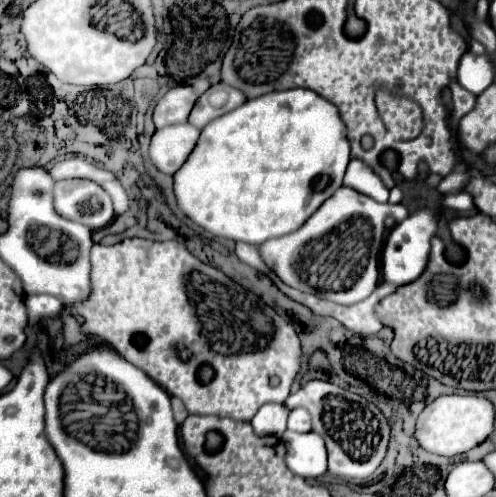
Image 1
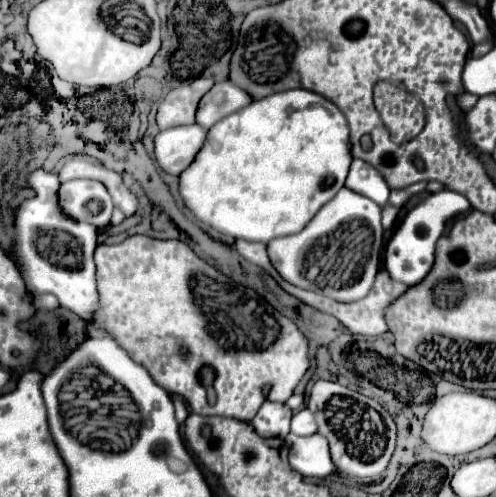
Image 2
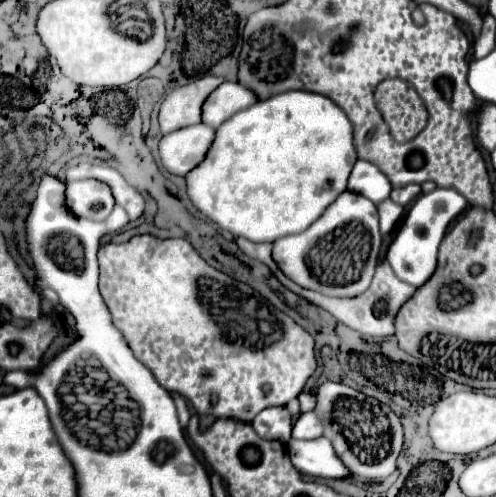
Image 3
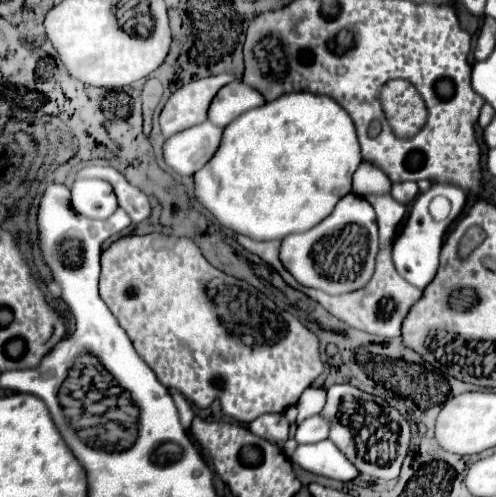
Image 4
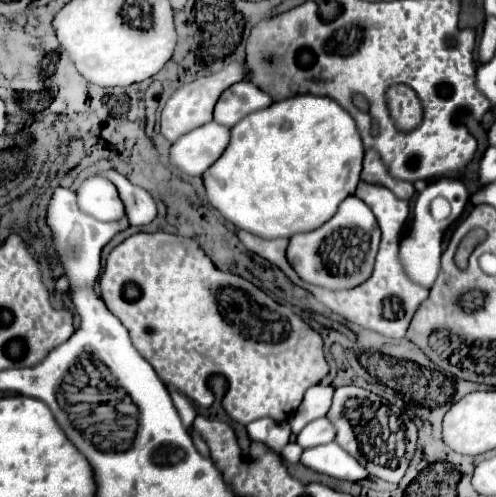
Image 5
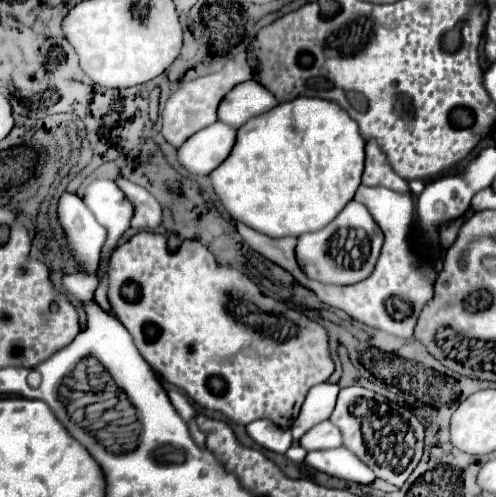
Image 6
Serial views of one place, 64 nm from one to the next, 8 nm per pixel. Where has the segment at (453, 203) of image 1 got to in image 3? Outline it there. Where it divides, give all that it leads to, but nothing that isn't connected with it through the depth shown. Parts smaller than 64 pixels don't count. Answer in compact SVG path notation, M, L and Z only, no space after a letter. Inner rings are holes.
M436 188L428 194L422 194L414 206L408 210L398 238L390 244L386 253L386 259L390 262L392 270L396 276L416 288L426 284L430 276L436 270L436 256L438 256L438 246L442 242L442 236L448 228L448 224L466 208L466 200L460 192L454 188ZM438 202L442 202L442 212L438 212Z

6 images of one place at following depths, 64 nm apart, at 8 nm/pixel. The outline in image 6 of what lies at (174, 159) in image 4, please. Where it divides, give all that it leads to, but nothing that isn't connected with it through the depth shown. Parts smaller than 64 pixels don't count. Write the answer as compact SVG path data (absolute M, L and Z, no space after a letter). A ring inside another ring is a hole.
M216 122L186 140L182 148L178 148L178 160L188 172L206 176L228 158L234 144L236 128L224 122Z

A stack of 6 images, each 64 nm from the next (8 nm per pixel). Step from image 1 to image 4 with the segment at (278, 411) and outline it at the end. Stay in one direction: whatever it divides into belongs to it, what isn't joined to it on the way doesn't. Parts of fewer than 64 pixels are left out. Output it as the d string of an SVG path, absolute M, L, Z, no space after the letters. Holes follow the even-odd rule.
M264 414L264 416L256 418L254 422L250 422L248 430L252 430L252 434L266 438L268 442L272 442L276 446L282 446L288 440L290 424L284 414Z

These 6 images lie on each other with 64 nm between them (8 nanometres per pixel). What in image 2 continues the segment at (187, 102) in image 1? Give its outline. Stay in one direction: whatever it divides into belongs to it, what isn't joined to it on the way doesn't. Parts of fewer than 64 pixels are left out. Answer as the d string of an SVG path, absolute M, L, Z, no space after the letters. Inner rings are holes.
M200 76L192 82L184 82L178 88L170 90L166 98L160 100L158 104L156 120L158 120L160 130L194 124L198 102L212 86L214 86L214 78Z

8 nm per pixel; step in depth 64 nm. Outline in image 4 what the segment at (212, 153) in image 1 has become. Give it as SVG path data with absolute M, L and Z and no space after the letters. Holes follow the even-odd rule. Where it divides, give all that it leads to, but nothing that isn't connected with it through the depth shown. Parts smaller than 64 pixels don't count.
M292 92L292 94L284 94L274 102L266 102L260 108L254 108L250 112L244 112L242 116L238 116L232 124L228 124L224 128L224 138L222 144L216 152L216 156L200 170L194 174L196 180L196 196L198 200L226 226L232 228L238 234L246 234L252 236L254 240L282 240L288 234L294 232L306 232L312 226L316 226L318 222L322 222L336 206L336 202L352 192L352 174L356 172L356 168L360 166L362 156L360 156L360 146L358 146L358 138L356 138L356 130L354 130L354 122L350 120L348 112L334 102L330 96L318 96L318 94L310 94L310 92Z

